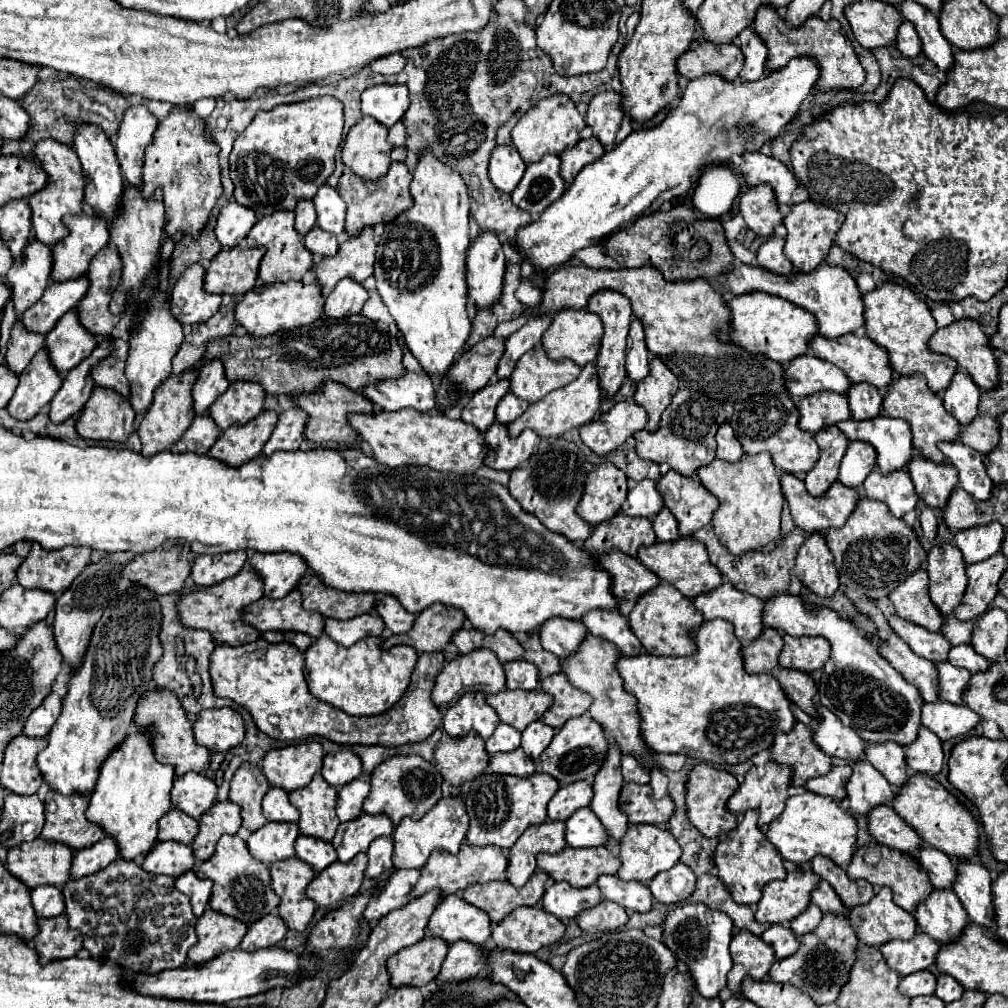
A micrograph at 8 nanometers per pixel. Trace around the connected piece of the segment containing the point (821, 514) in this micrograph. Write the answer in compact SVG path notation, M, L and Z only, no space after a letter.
M783 473L781 475L781 487L783 487L783 495L789 503L789 509L791 509L791 517L795 521L795 525L807 533L815 533L815 531L827 531L829 527L841 527L847 517L851 515L851 509L857 505L857 499L859 495L845 487L843 483L835 481L821 497L809 497L807 491L805 491L805 485L801 479L797 479L795 475L791 473Z

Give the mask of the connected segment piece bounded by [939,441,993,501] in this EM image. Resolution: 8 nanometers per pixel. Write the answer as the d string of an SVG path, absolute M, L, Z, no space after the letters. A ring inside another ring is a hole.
M959 441L939 443L939 449L949 459L949 463L955 465L959 485L977 501L989 499L991 489L993 489L993 481L989 479L989 475L985 471L983 455L979 451L965 447Z

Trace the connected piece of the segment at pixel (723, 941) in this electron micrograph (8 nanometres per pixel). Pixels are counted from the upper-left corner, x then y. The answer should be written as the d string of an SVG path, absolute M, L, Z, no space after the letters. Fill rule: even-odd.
M685 903L671 909L661 925L663 943L675 953L681 967L687 969L695 981L695 987L703 997L717 997L727 985L727 973L731 969L729 943L733 935L733 921L723 911L713 911L703 903Z

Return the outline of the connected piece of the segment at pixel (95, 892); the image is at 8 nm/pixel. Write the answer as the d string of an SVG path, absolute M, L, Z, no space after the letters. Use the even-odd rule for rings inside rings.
M117 859L97 875L63 885L69 927L83 935L83 947L95 959L113 959L137 973L177 969L185 963L187 951L197 943L197 919L187 895L181 895L173 883L165 875L149 875L135 861Z

